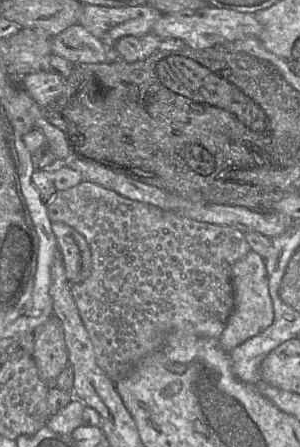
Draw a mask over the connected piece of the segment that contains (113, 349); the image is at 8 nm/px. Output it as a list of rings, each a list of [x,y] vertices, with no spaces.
[[[84,179],[69,189],[57,191],[53,199],[46,204],[46,208],[51,222],[61,222],[74,228],[85,238],[90,247],[91,274],[83,282],[71,284],[70,292],[93,344],[97,364],[113,383],[116,384],[127,378],[141,360],[163,346],[168,334],[174,330],[187,331],[203,337],[220,337],[234,310],[232,268],[239,259],[250,251],[250,246],[241,231],[228,226],[187,219],[173,211],[166,211],[148,203],[126,198],[113,190]]]

